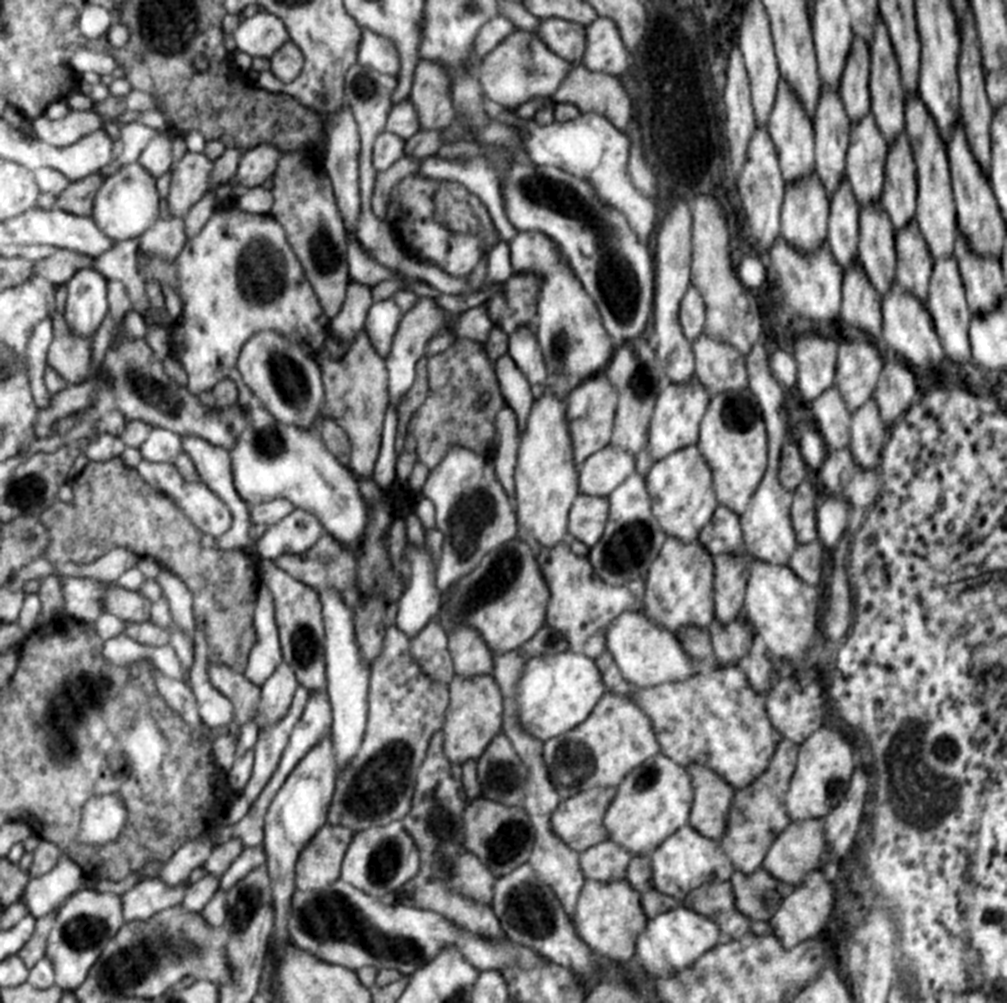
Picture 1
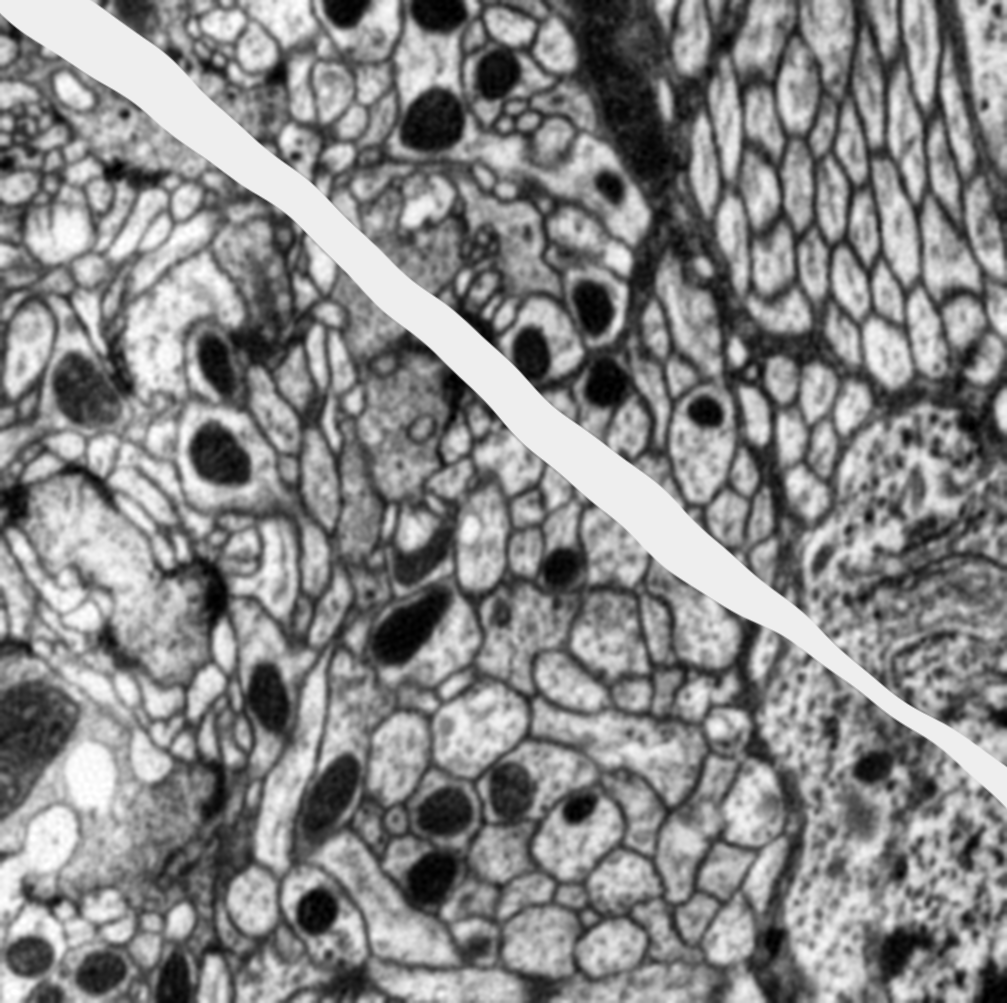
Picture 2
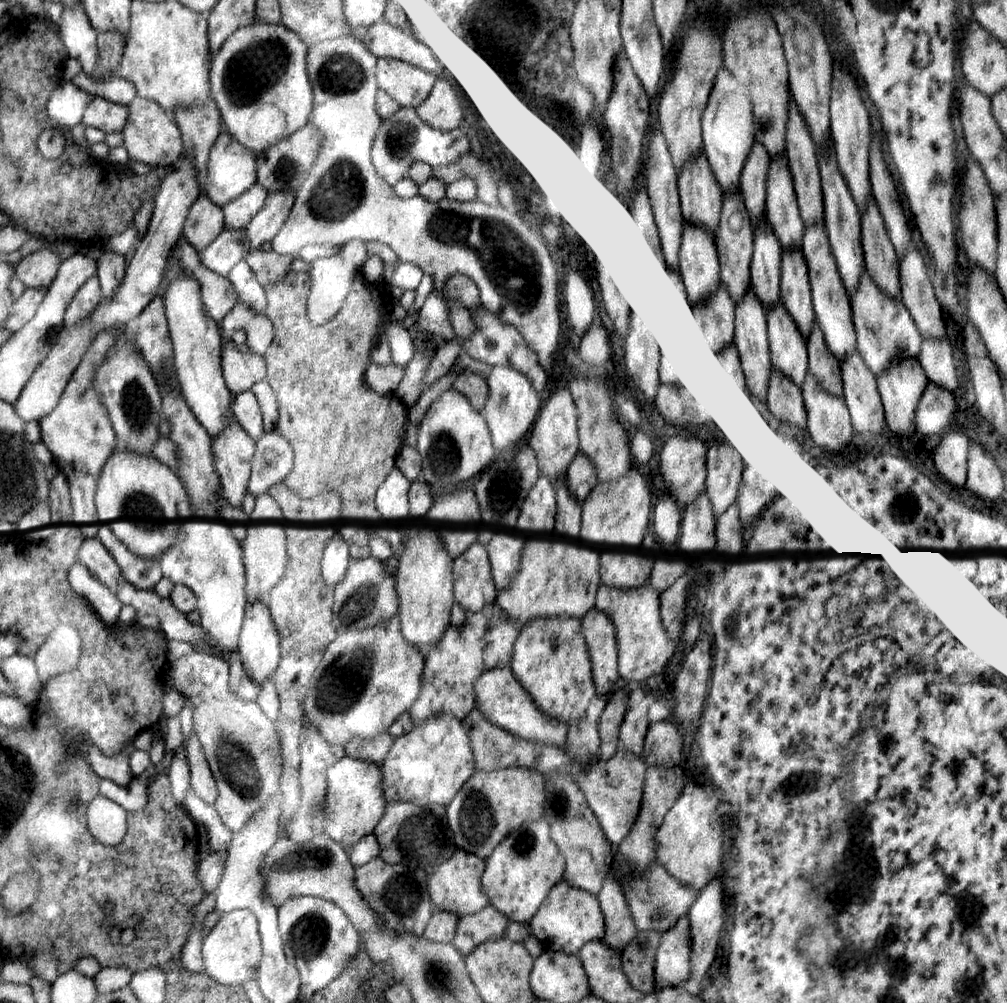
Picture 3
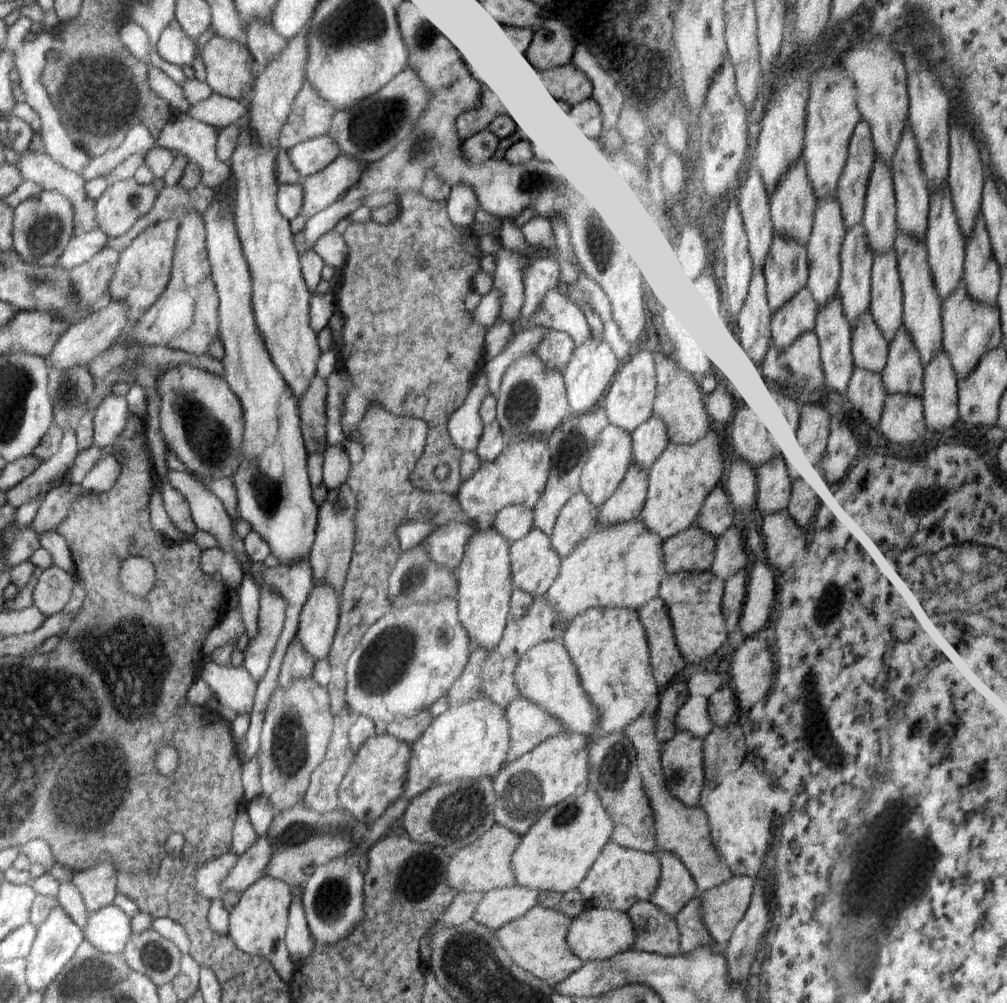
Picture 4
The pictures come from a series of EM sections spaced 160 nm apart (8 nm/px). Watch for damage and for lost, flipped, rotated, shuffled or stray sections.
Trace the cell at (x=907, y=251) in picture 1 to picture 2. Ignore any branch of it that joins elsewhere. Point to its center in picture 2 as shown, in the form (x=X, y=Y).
(x=888, y=297)

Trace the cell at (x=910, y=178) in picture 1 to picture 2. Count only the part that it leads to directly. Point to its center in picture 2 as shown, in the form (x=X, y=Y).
(x=863, y=232)

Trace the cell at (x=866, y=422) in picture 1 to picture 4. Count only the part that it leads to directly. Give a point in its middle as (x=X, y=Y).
(x=806, y=492)

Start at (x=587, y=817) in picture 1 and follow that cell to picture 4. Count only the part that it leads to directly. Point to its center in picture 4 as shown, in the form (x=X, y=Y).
(x=486, y=866)

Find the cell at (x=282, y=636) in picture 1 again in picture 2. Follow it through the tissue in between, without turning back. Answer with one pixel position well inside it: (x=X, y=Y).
(x=269, y=673)

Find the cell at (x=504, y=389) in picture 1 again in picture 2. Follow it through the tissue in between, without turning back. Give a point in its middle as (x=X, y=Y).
(x=448, y=483)

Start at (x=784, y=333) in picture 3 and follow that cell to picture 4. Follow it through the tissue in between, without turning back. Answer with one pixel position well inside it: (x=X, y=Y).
(x=869, y=351)

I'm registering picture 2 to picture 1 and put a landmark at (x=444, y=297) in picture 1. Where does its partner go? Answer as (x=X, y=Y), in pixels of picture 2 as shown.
(x=384, y=324)

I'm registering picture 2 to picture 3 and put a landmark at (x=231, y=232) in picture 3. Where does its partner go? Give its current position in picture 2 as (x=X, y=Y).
(x=329, y=148)

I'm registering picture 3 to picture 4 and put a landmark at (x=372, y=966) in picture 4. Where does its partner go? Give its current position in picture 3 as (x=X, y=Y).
(x=355, y=990)

